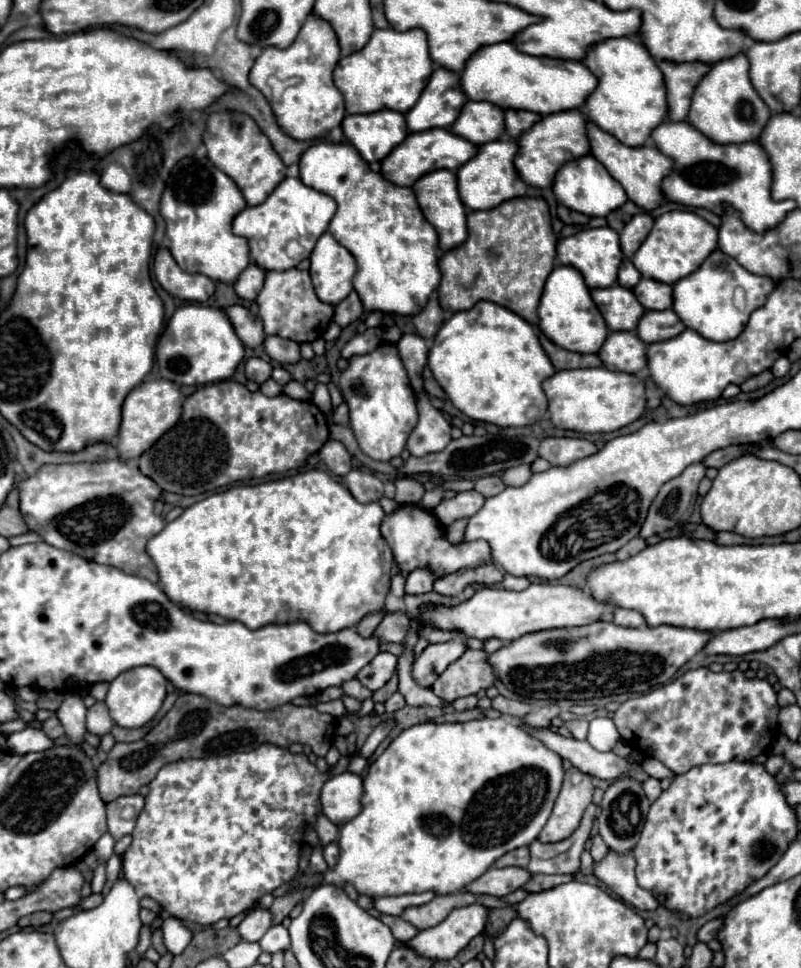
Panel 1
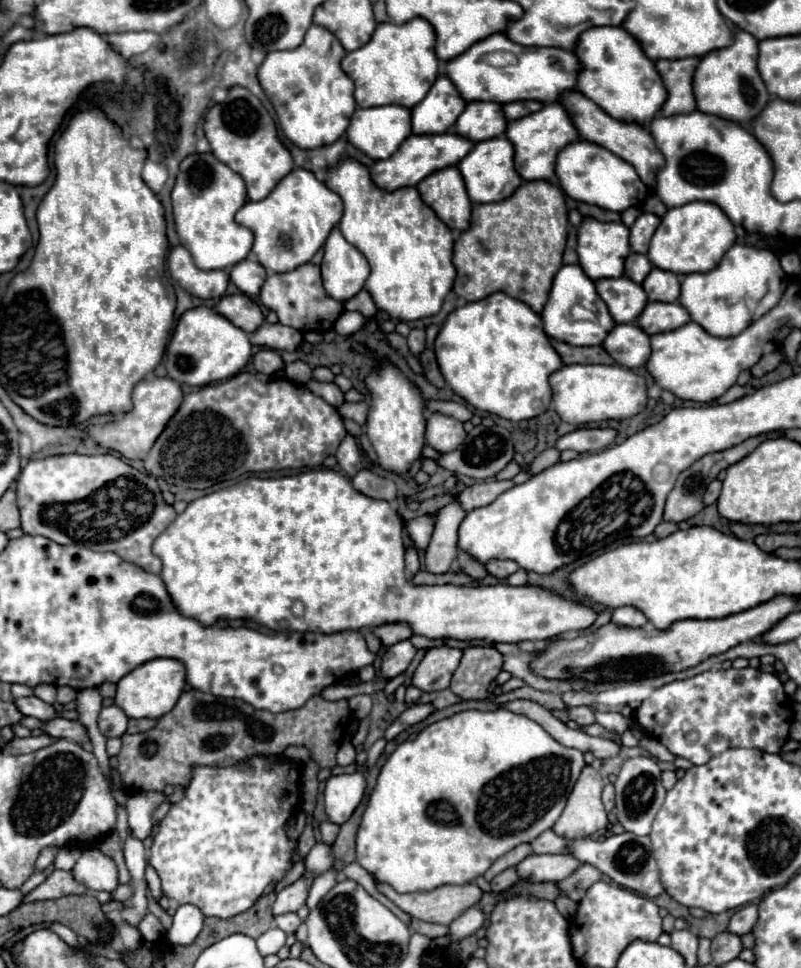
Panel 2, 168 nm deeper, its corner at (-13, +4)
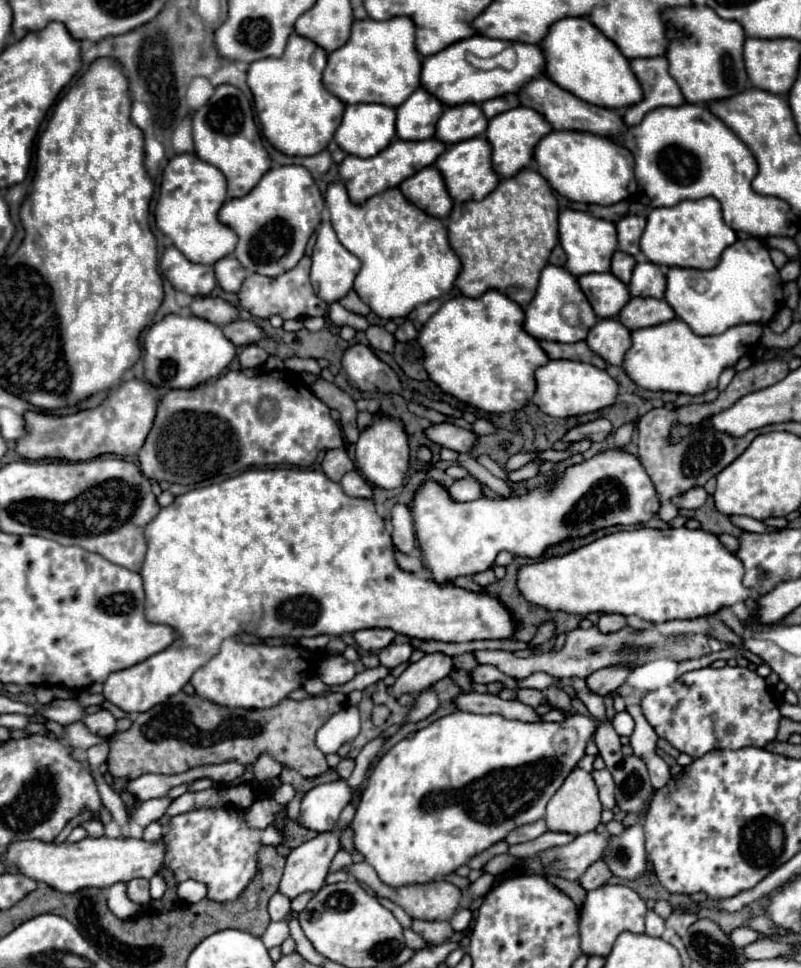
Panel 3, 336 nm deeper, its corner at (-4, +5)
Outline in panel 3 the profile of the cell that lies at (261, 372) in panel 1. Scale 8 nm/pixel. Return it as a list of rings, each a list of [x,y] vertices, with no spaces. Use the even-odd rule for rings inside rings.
[[[249,344],[239,352],[239,362],[241,368],[259,368],[267,362],[267,352],[263,348],[259,348],[257,344]]]

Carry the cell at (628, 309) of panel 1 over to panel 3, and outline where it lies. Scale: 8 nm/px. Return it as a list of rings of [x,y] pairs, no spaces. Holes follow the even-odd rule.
[[[611,272],[583,274],[577,278],[577,282],[581,290],[585,290],[585,296],[589,298],[597,318],[615,318],[631,298],[627,286]]]

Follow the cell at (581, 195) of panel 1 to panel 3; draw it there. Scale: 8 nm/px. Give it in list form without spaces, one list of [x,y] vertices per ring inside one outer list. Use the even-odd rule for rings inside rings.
[[[551,130],[533,150],[533,160],[539,174],[571,202],[585,204],[617,204],[631,200],[637,194],[637,182],[633,176],[633,154],[615,144],[611,138],[579,132],[579,130]]]

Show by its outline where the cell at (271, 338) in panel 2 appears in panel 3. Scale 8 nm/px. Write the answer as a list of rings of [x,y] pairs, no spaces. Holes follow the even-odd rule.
[[[233,320],[229,324],[223,326],[225,336],[235,344],[235,346],[247,346],[247,344],[255,344],[257,340],[261,340],[265,336],[265,332],[249,320]]]

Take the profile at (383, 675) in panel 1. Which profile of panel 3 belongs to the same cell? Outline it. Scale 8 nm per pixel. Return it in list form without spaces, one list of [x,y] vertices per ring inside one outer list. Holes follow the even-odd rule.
[[[389,644],[387,648],[383,648],[379,652],[379,660],[387,668],[397,668],[399,664],[407,662],[411,658],[411,654],[413,654],[411,644]]]

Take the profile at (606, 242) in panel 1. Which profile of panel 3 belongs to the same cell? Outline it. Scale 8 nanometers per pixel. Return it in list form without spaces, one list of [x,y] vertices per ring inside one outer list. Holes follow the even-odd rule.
[[[565,208],[559,214],[559,242],[567,254],[567,270],[573,276],[591,272],[609,272],[611,256],[617,250],[617,230],[613,222],[595,218],[587,212]]]

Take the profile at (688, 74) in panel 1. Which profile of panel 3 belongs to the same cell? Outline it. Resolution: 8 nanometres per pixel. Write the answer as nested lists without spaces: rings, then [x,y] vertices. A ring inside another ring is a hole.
[[[657,56],[657,58],[635,58],[629,64],[631,64],[631,70],[633,70],[635,78],[639,80],[639,84],[643,88],[643,100],[623,110],[623,122],[627,126],[637,126],[641,122],[641,118],[649,110],[655,110],[657,106],[681,106],[681,104],[685,104],[685,98],[681,94],[681,88],[671,78],[671,74],[667,70],[667,60],[663,56]]]

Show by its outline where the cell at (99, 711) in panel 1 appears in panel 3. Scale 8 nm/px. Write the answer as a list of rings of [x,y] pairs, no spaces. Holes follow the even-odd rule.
[[[99,710],[95,714],[87,714],[83,720],[81,720],[93,734],[99,734],[99,736],[113,736],[117,730],[115,730],[115,718],[109,710]]]

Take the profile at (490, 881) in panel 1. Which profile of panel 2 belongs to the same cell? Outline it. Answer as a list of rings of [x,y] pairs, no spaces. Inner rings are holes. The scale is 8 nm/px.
[[[530,855],[516,865],[516,871],[520,879],[532,883],[556,883],[574,873],[576,867],[580,867],[580,861],[572,855]]]

